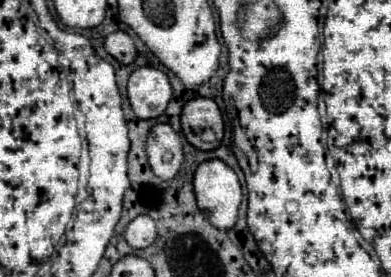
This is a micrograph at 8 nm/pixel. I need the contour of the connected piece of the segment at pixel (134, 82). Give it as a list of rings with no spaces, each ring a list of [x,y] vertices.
[[[137,68],[129,76],[127,94],[137,118],[149,120],[165,112],[173,92],[169,78],[157,68]]]

